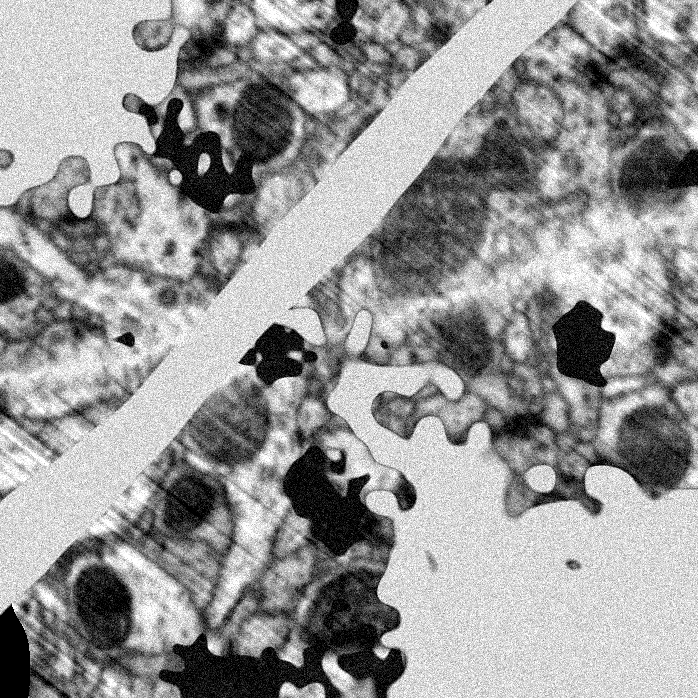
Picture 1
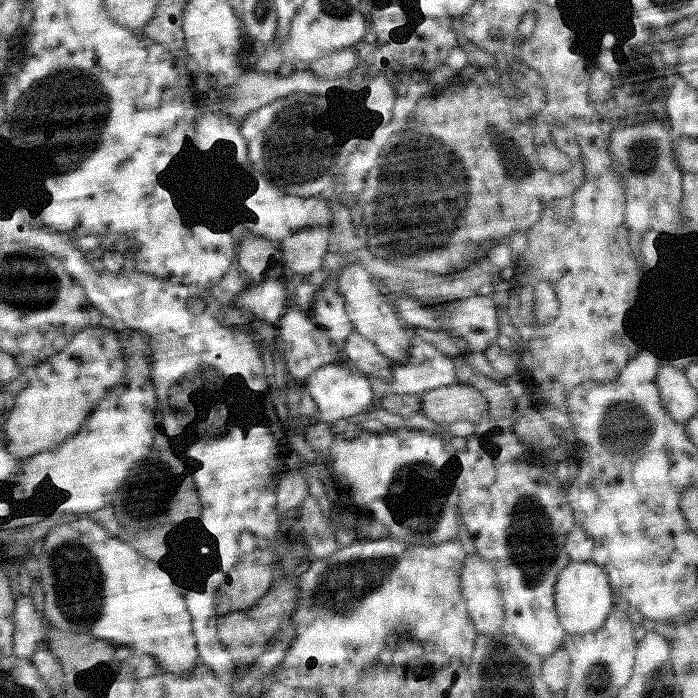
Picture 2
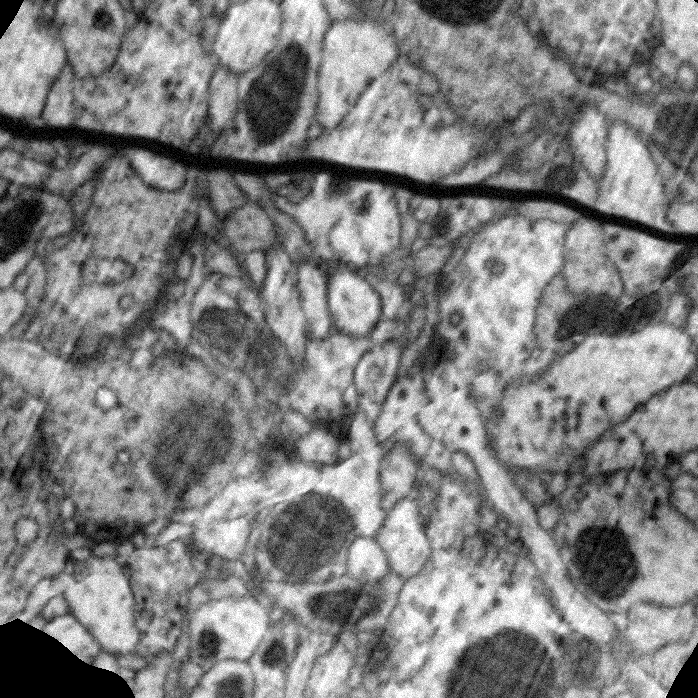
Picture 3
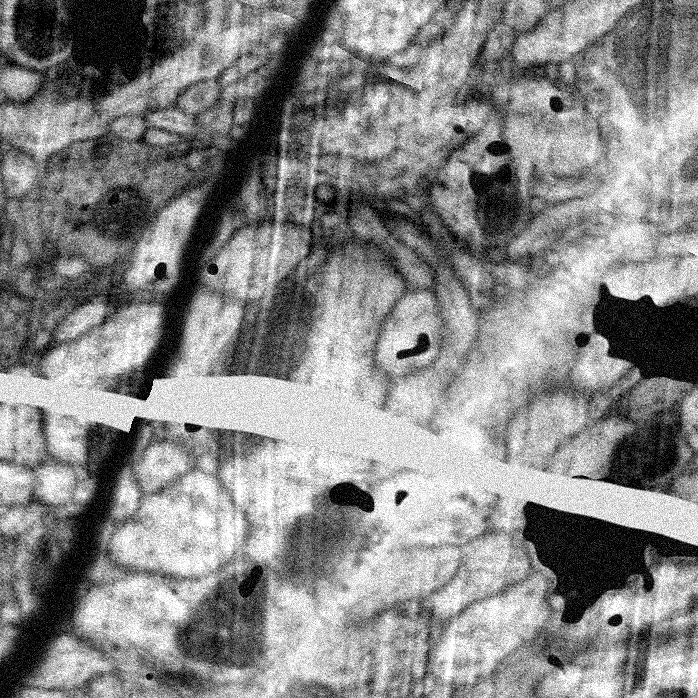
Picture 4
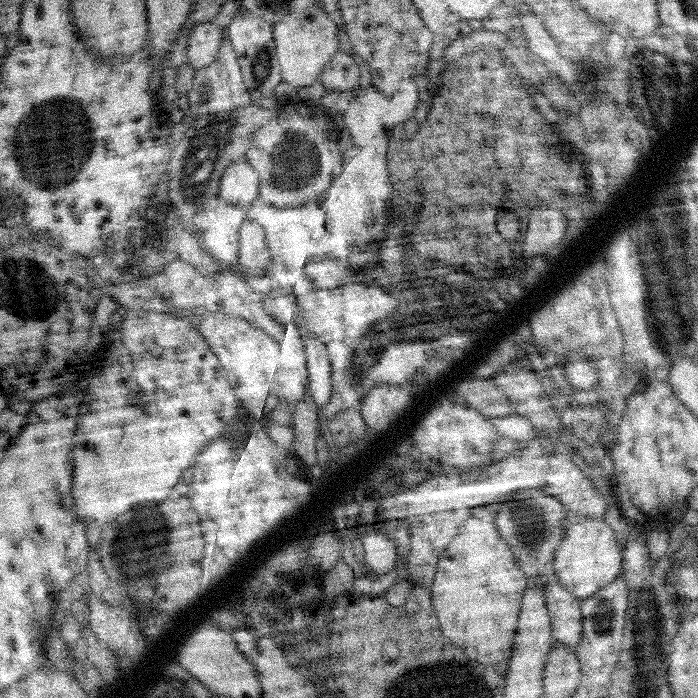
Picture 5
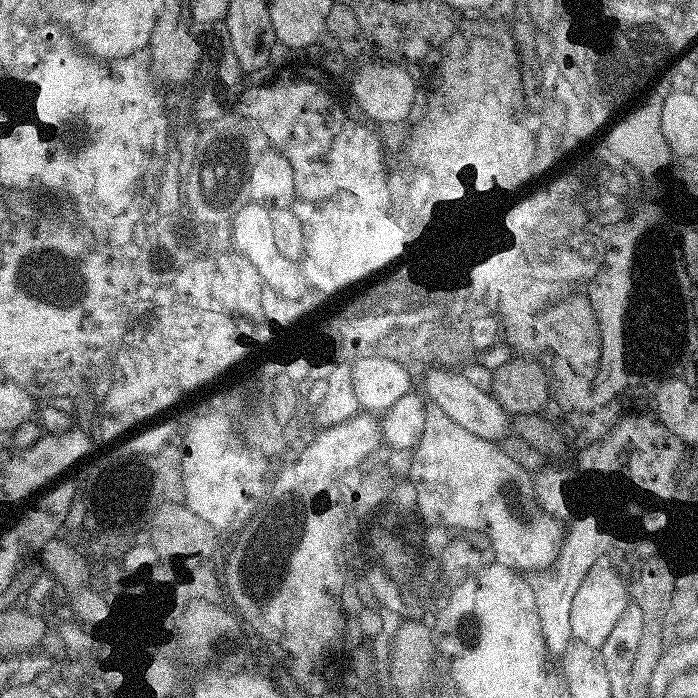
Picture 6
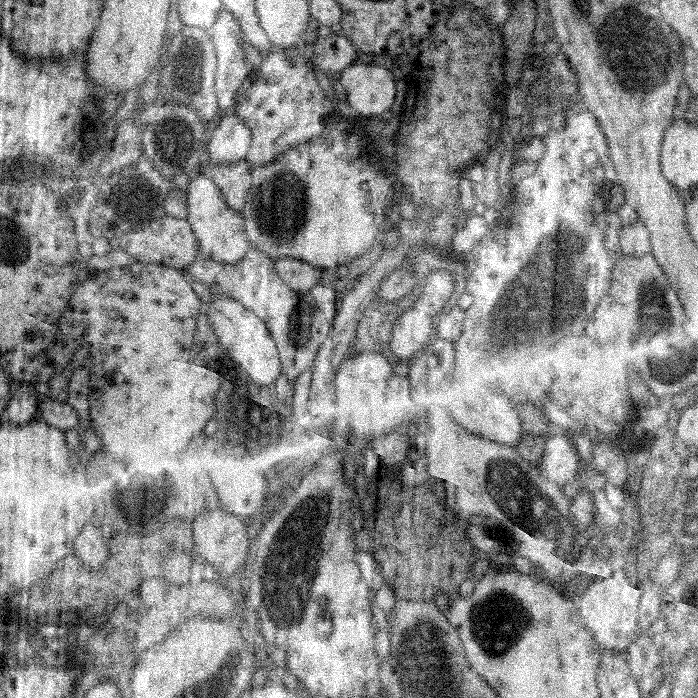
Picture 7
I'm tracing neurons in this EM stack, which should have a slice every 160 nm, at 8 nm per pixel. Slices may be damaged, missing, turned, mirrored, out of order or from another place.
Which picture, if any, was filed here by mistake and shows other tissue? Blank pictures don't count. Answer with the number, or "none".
4

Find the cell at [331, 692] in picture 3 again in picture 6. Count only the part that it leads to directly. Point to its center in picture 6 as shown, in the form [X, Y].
[213, 3]

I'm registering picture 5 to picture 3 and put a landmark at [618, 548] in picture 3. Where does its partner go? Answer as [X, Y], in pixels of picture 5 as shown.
[20, 318]

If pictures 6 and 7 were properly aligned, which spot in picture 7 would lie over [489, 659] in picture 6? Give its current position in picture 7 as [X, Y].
[506, 656]

